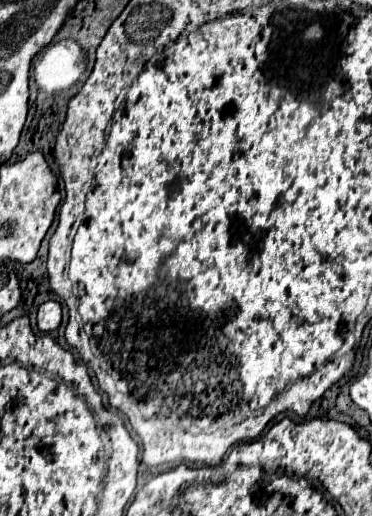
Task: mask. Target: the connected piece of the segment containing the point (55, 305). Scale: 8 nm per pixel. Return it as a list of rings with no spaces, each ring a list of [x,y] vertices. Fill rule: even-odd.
[[[49,300],[39,306],[37,310],[37,328],[41,332],[53,332],[61,324],[61,304],[55,300]]]

